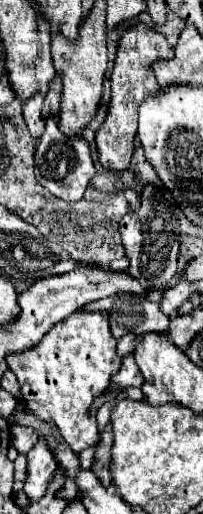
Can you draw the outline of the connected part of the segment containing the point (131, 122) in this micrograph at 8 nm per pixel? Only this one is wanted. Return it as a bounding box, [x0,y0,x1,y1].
[95,24,173,170]

